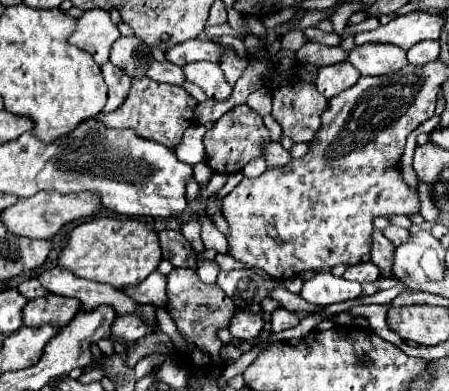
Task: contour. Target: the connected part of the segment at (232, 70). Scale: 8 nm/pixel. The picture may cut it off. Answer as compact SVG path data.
M235 51L233 53L225 53L223 55L223 61L219 63L221 65L221 69L223 69L223 73L225 73L225 77L227 77L227 81L233 85L235 81L237 81L237 77L239 75L243 75L243 71L245 71L245 65L247 65L247 59L241 59Z

